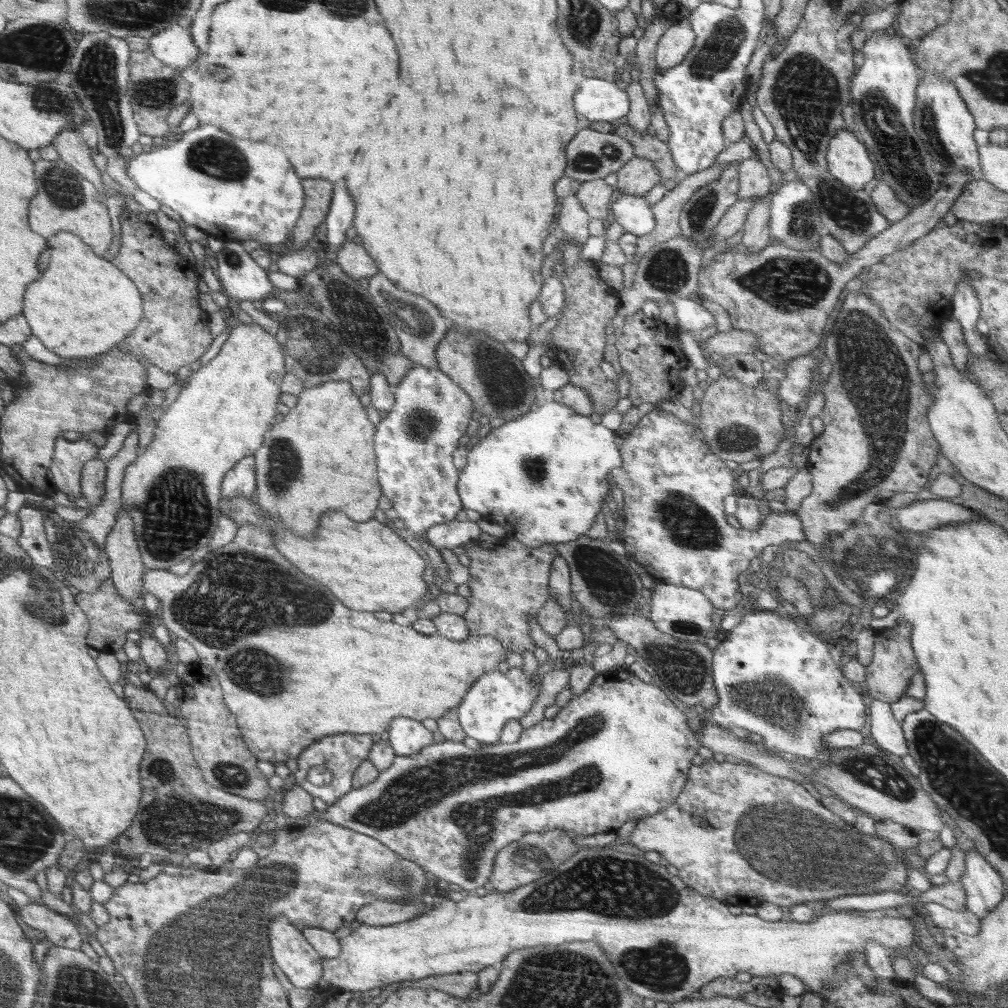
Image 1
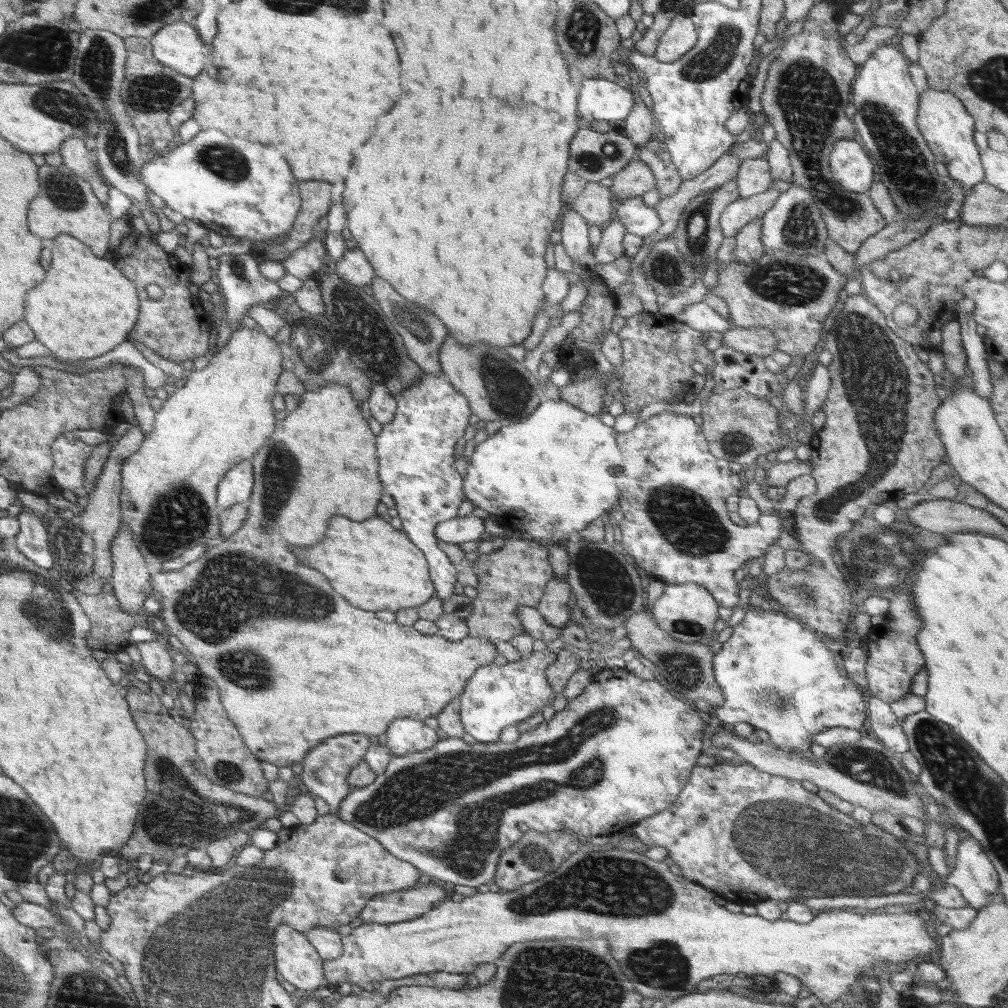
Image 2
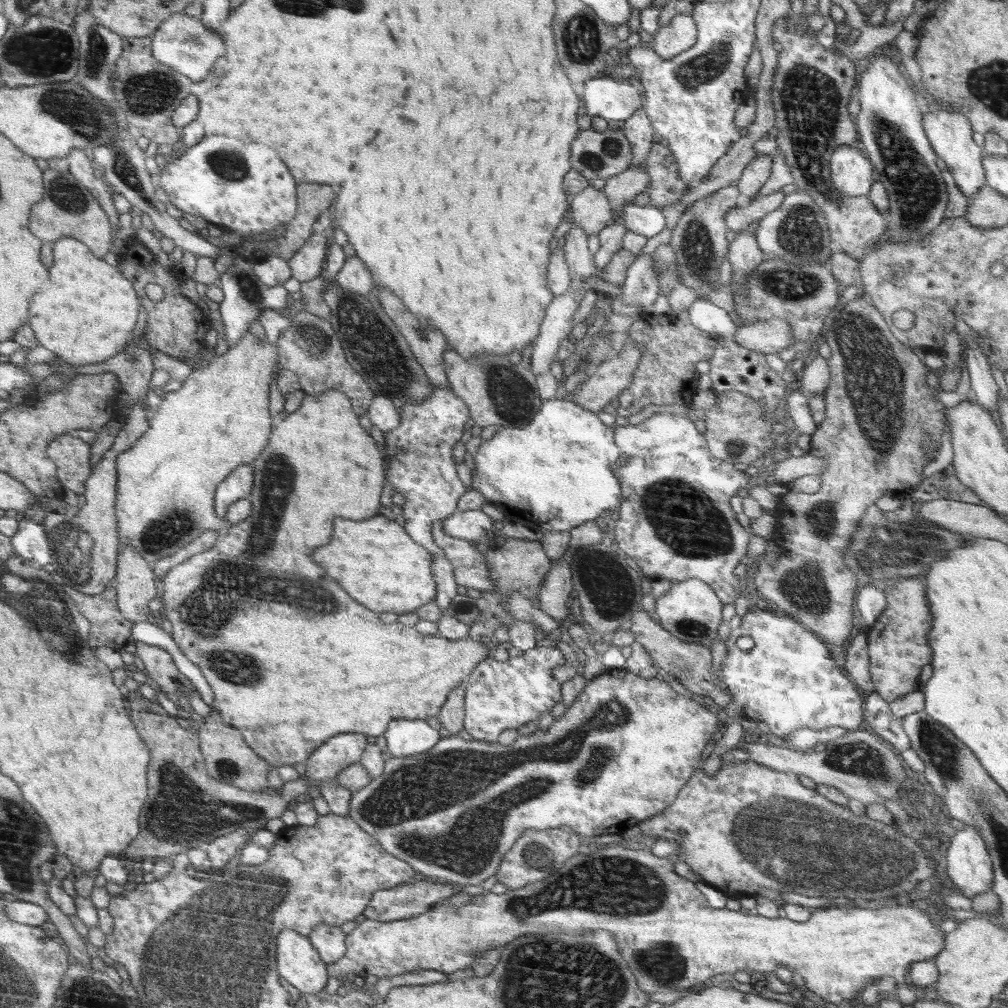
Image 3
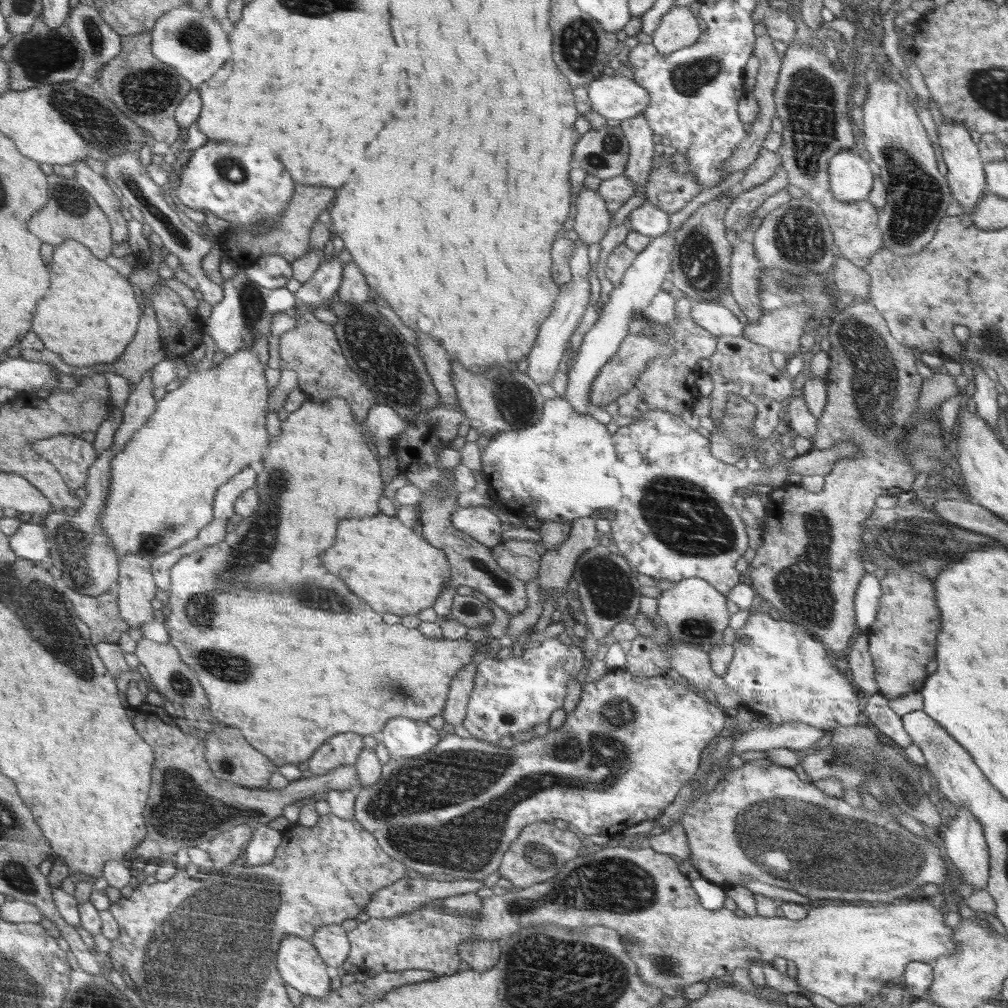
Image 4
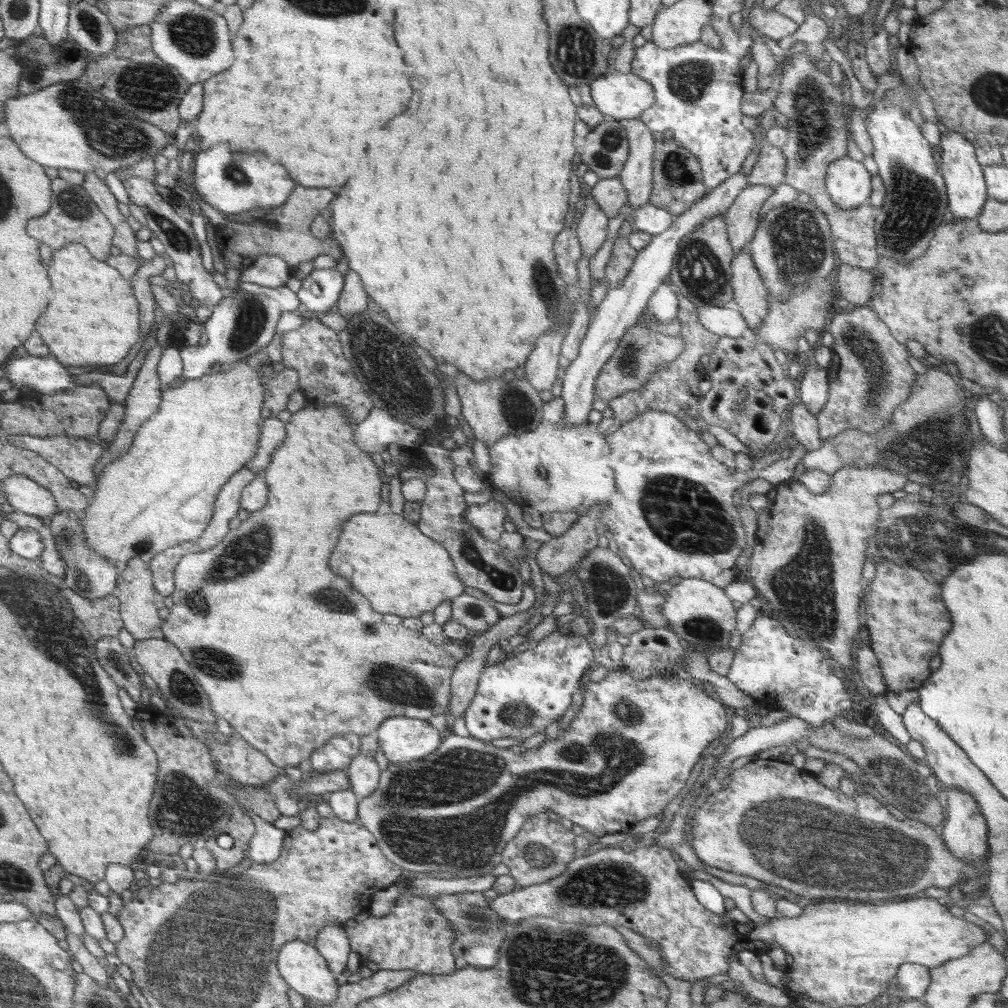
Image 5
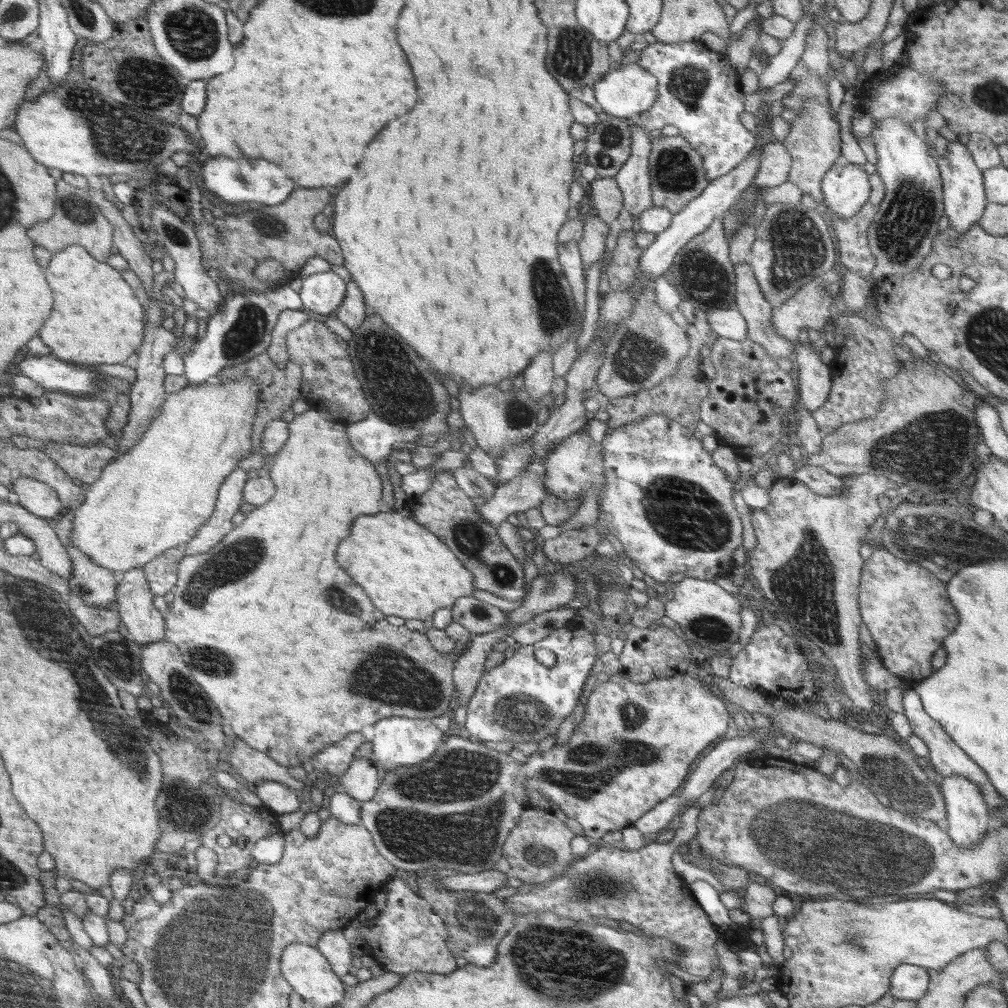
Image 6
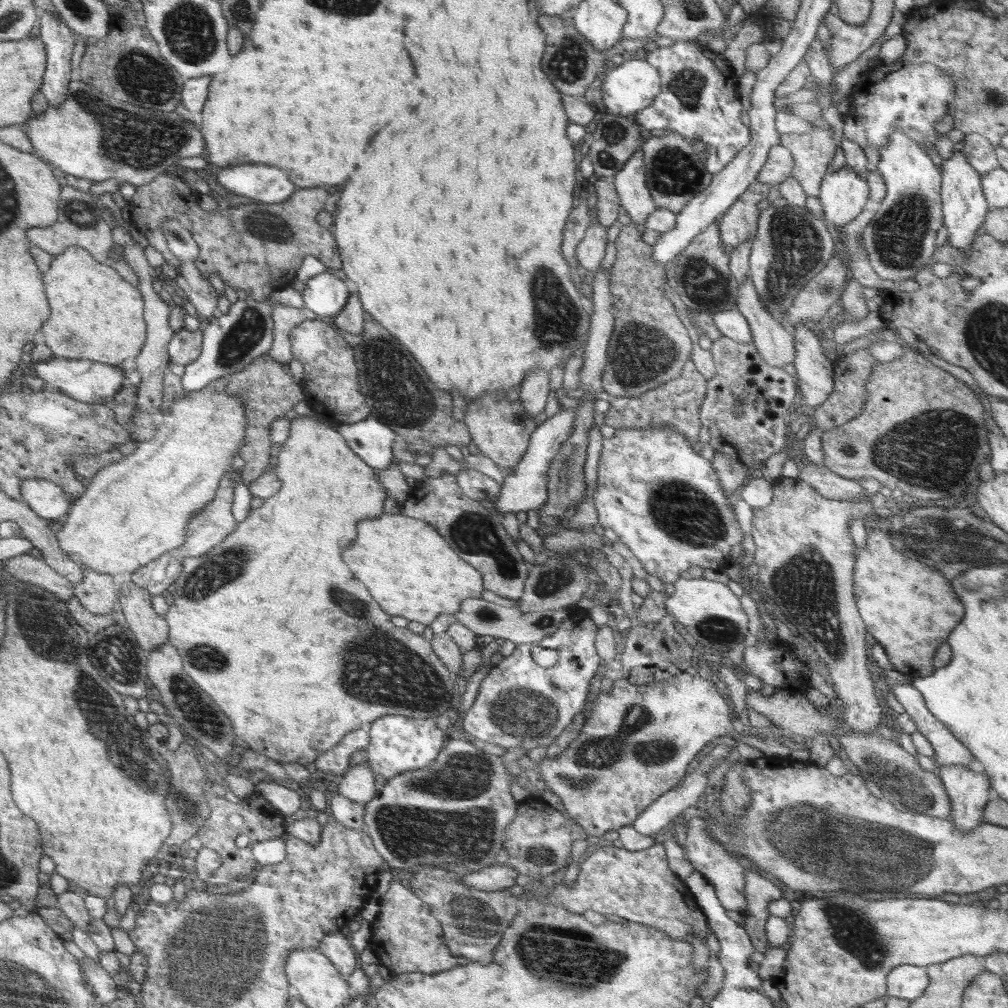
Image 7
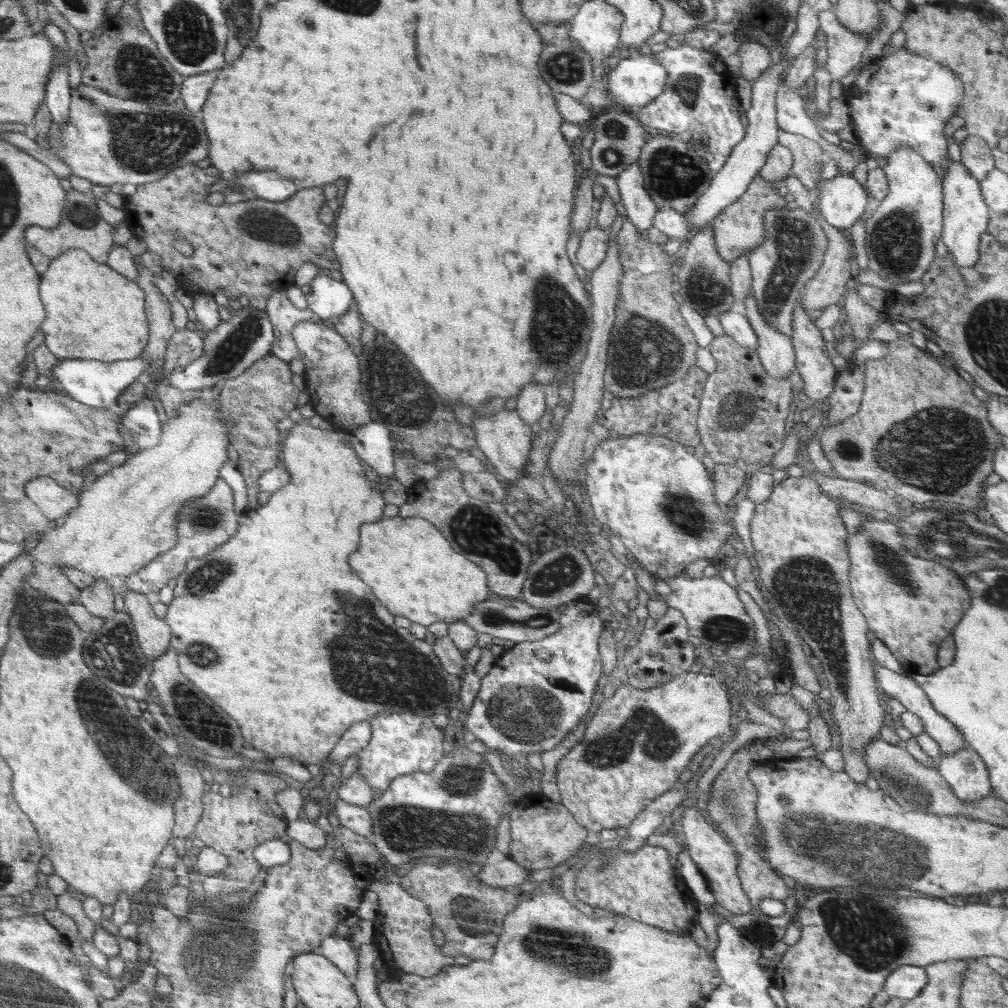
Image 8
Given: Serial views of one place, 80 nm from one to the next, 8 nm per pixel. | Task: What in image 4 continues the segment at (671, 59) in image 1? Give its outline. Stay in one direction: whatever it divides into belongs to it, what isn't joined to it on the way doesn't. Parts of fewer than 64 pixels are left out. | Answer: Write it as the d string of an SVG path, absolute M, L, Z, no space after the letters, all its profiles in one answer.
M673 6L651 34L652 44L660 54L672 54L694 44L702 33L691 6Z

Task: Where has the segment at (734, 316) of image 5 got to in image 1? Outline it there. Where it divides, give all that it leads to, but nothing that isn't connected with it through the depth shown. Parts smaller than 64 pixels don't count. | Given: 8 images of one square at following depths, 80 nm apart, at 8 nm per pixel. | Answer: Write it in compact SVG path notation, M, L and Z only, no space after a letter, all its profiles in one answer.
M676 299L674 304L674 316L680 329L699 333L700 330L716 326L712 314L702 305L692 299Z

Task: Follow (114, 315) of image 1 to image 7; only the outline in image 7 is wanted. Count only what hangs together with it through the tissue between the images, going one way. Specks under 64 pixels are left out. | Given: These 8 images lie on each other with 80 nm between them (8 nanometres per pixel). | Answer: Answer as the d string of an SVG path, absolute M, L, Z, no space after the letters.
M71 246L56 255L52 266L46 270L46 294L50 294L50 306L54 306L54 318L42 326L46 346L52 348L54 357L86 359L108 365L118 365L127 358L136 357L147 340L145 304L142 304L140 293L138 287L118 278L118 271L110 268L110 262L98 262L85 248Z

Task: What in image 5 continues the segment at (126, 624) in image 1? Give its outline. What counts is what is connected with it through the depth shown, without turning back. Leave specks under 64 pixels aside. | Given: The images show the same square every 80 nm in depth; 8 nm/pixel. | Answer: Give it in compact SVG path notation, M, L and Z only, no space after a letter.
M62 589L61 592L70 602L74 615L84 624L86 631L95 641L105 636L117 636L124 628L119 598L115 593L104 598L87 599L69 589Z

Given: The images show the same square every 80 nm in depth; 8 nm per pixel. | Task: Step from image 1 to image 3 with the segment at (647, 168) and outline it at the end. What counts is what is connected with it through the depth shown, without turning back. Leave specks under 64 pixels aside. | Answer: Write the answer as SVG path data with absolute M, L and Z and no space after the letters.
M628 167L624 172L606 179L602 190L606 193L610 208L616 209L646 192L650 183L648 171L644 167Z

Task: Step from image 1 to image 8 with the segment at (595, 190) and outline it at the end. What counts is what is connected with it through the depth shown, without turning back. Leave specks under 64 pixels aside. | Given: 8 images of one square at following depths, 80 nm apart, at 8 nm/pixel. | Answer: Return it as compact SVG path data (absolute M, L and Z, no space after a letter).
M592 227L585 231L576 252L579 265L591 273L606 258L609 247L609 233L604 229Z

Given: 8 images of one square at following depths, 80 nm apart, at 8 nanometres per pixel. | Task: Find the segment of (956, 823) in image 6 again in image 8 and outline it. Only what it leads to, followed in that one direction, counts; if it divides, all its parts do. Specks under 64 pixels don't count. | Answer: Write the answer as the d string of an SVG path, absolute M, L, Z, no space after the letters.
M967 743L962 750L957 750L948 757L939 757L936 769L951 785L958 800L974 802L993 794L987 766Z

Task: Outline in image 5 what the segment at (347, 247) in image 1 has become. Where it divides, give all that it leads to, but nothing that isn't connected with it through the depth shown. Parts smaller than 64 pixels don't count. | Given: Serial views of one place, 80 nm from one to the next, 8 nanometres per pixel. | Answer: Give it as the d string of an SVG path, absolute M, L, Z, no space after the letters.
M349 269L343 277L343 289L333 310L337 310L344 318L364 312L371 307L371 298L365 291L365 285L357 272Z

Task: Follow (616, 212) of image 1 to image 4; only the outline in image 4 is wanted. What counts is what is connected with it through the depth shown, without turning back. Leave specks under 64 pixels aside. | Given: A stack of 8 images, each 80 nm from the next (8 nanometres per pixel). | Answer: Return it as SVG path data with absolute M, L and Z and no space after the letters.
M650 202L636 208L630 216L629 221L634 231L656 237L668 230L670 214L658 209Z

